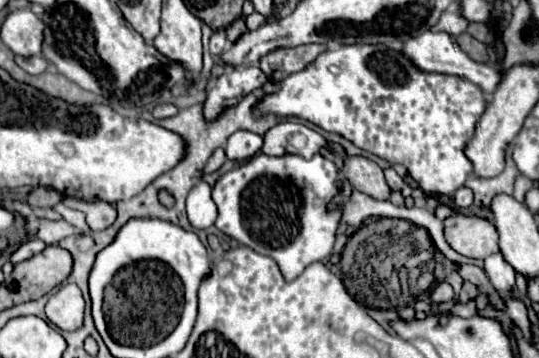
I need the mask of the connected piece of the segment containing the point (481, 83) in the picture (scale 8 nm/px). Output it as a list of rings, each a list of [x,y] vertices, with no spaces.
[[[423,31],[415,37],[409,37],[405,43],[403,43],[403,49],[401,49],[403,57],[407,57],[417,69],[425,71],[425,73],[447,73],[447,75],[457,75],[457,77],[463,77],[463,79],[469,79],[471,83],[475,83],[477,87],[481,87],[483,91],[487,93],[493,93],[497,83],[501,81],[501,73],[497,69],[493,69],[491,65],[483,65],[483,63],[477,63],[473,59],[469,59],[461,47],[457,45],[455,37],[451,37],[449,33],[443,33],[443,31]]]

